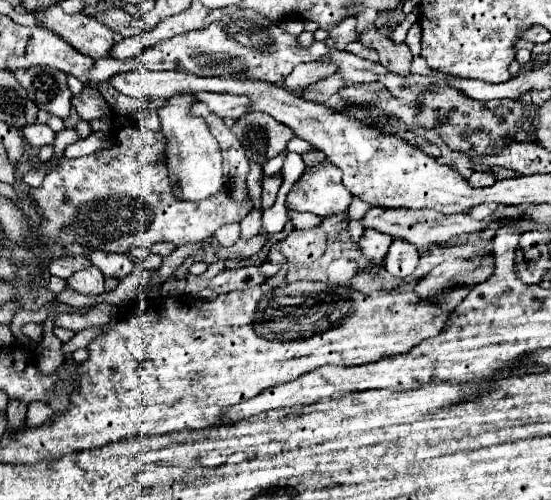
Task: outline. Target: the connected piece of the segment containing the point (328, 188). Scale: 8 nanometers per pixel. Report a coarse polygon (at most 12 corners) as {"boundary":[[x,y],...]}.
{"boundary":[[330,162],[306,168],[290,210],[346,212],[352,194]]}

